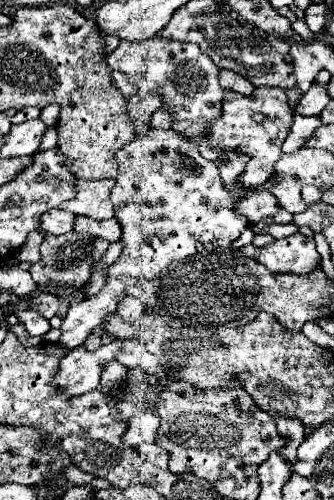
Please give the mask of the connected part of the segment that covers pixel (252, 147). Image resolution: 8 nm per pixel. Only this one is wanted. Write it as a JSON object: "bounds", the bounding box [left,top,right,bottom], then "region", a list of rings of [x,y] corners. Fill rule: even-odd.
{"bounds":[209,87,293,188],"region":[[[259,87],[251,96],[241,96],[237,92],[225,92],[223,96],[223,114],[221,118],[211,122],[211,132],[209,132],[209,144],[219,146],[219,148],[229,148],[237,150],[249,156],[245,174],[241,176],[241,182],[245,188],[257,188],[269,180],[273,174],[273,164],[281,158],[281,146],[291,130],[293,124],[293,112],[287,104],[285,90],[279,88]],[[263,112],[267,114],[267,120],[257,124],[251,114]]]}

